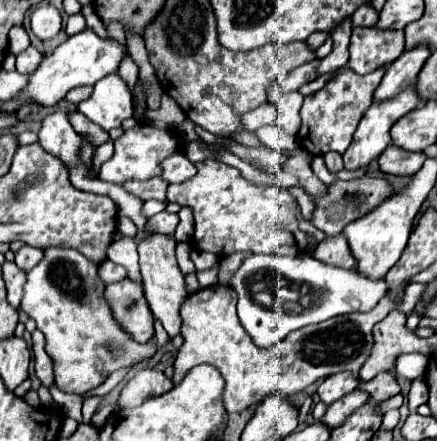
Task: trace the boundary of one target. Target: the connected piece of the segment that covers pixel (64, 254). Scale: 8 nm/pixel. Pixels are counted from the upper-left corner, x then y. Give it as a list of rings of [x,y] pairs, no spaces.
[[[48,247],[44,249],[44,259],[26,275],[24,285],[24,299],[20,303],[20,309],[36,321],[36,329],[40,329],[46,337],[46,353],[54,361],[54,385],[64,393],[76,393],[82,395],[90,389],[96,389],[102,385],[114,371],[136,365],[140,361],[146,361],[154,357],[156,345],[146,343],[140,345],[120,329],[118,321],[112,317],[110,305],[104,299],[104,283],[98,277],[98,263],[88,261],[80,251],[76,249],[64,249],[64,247]]]

